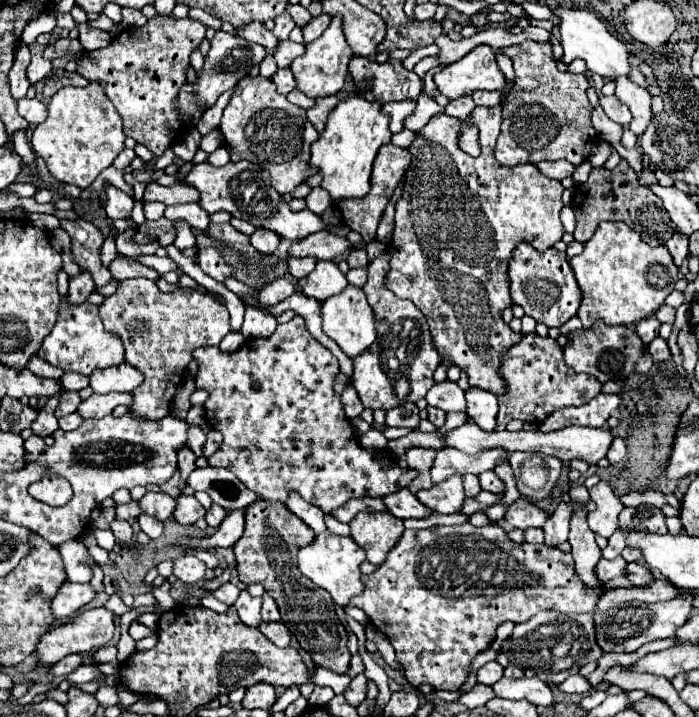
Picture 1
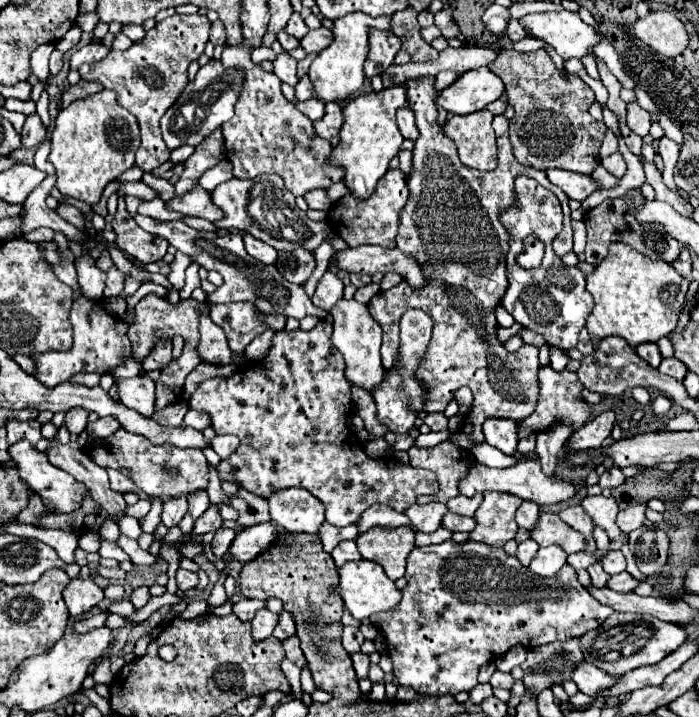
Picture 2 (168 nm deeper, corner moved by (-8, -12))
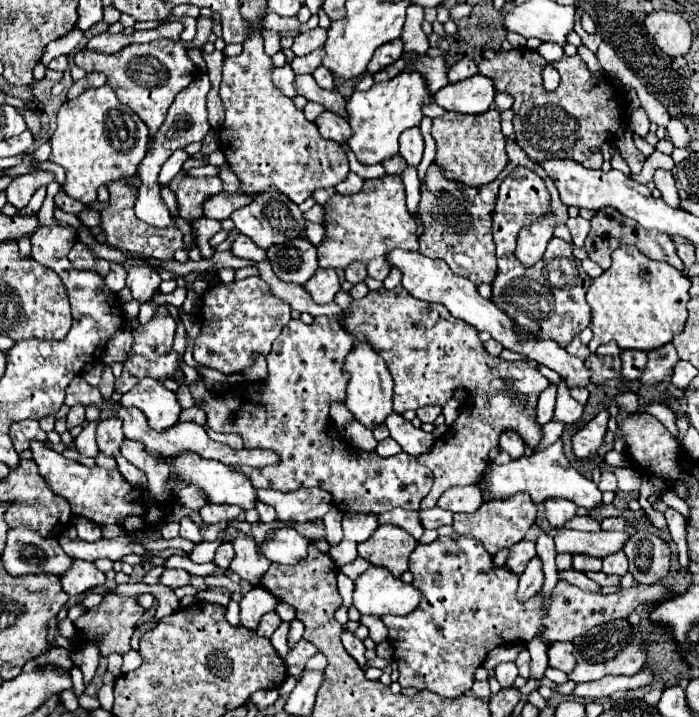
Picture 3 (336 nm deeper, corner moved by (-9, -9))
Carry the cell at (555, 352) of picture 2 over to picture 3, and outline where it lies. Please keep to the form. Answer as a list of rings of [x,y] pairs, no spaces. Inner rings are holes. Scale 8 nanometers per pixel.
[[[561,377],[559,379],[559,393],[557,393],[557,405],[555,405],[555,415],[553,415],[553,421],[559,421],[559,423],[573,423],[581,417],[583,413],[583,405],[577,403],[571,393],[569,393],[569,387],[567,387],[567,381]]]

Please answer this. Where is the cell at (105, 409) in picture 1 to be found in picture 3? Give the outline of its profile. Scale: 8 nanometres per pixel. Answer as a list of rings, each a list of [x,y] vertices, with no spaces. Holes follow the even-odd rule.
[[[109,417],[97,423],[97,443],[101,453],[107,457],[117,457],[121,453],[119,449],[123,443],[123,429],[117,417]]]

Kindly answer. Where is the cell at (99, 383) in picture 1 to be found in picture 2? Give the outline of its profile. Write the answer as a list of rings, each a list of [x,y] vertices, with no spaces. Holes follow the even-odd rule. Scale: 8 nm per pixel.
[[[138,376],[138,378],[124,378],[118,380],[118,396],[120,402],[144,418],[152,418],[156,408],[156,396],[154,396],[154,382],[148,376]]]

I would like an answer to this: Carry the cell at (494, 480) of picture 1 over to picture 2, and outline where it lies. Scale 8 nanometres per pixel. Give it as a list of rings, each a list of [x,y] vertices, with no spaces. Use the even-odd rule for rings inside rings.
[[[486,492],[480,508],[474,514],[476,528],[470,532],[470,540],[484,542],[488,546],[504,546],[516,536],[518,524],[514,514],[522,500],[500,492]]]

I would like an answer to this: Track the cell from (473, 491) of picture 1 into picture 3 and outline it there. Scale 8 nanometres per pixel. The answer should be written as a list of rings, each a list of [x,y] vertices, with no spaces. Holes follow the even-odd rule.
[[[477,485],[451,487],[437,501],[441,509],[449,509],[453,513],[473,513],[481,507],[481,503],[483,503],[483,497]]]

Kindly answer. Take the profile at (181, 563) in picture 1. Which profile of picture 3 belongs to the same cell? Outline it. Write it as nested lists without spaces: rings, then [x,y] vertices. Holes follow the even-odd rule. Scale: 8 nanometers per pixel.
[[[165,569],[159,583],[167,585],[171,589],[177,589],[177,587],[189,585],[191,583],[191,575],[187,571],[183,571],[183,569]]]

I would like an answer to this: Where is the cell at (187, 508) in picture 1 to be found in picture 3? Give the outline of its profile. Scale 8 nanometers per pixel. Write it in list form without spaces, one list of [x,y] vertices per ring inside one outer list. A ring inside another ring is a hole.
[[[207,503],[207,505],[199,511],[203,523],[207,523],[207,525],[215,525],[215,523],[233,519],[233,517],[237,517],[239,513],[241,513],[241,507],[237,507],[237,505],[225,505],[225,503],[221,503],[221,505]]]

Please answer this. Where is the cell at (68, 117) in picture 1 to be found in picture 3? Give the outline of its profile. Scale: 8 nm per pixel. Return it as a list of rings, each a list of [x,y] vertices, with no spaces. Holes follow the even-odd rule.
[[[103,85],[61,105],[57,113],[57,129],[49,139],[53,147],[49,159],[65,169],[67,179],[63,191],[69,197],[79,199],[81,203],[95,203],[97,189],[103,183],[137,173],[137,165],[143,161],[147,151],[147,141],[147,125],[129,107],[119,103],[109,85]]]

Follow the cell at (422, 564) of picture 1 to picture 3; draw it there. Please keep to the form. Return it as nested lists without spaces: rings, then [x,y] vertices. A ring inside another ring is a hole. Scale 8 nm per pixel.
[[[451,535],[451,537],[439,537],[429,545],[417,545],[409,559],[409,571],[413,573],[413,585],[421,589],[421,605],[405,615],[389,615],[381,617],[383,623],[389,629],[389,645],[393,647],[393,659],[399,669],[399,683],[401,687],[415,687],[415,689],[429,689],[443,697],[459,697],[467,693],[473,685],[473,675],[477,667],[485,661],[487,653],[501,645],[513,645],[513,643],[527,643],[537,633],[541,633],[541,639],[547,645],[553,645],[553,641],[573,641],[579,635],[585,635],[591,627],[619,619],[629,617],[639,605],[649,601],[659,601],[667,597],[665,585],[643,585],[643,587],[631,587],[623,589],[615,595],[601,595],[601,593],[589,593],[583,589],[577,589],[575,585],[569,585],[567,581],[557,581],[553,593],[549,597],[541,597],[537,593],[529,601],[517,599],[517,585],[519,577],[517,573],[509,573],[509,569],[497,567],[493,563],[493,557],[485,551],[485,547],[479,541],[473,541],[473,537],[465,535]]]

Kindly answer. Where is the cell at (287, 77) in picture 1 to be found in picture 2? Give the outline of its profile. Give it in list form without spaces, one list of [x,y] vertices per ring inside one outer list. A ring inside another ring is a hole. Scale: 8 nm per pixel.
[[[308,76],[300,78],[300,82],[296,84],[296,96],[298,96],[298,100],[308,100],[314,96],[314,86]]]

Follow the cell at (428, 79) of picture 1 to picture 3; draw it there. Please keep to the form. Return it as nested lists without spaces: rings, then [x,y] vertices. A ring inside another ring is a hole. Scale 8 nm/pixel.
[[[461,59],[461,61],[457,61],[451,69],[449,69],[449,83],[457,83],[457,81],[463,81],[463,79],[467,79],[467,77],[471,77],[471,75],[475,75],[475,73],[479,73],[479,69],[477,69],[477,65],[475,65],[475,61],[471,61],[471,59]]]

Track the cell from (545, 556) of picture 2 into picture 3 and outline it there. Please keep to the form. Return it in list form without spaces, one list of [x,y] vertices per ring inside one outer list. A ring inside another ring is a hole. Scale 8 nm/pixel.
[[[535,555],[519,579],[519,599],[525,601],[533,597],[537,591],[541,591],[543,581],[545,581],[545,575],[541,569],[541,559]]]

